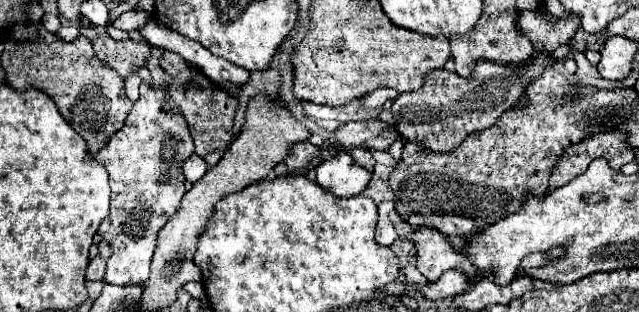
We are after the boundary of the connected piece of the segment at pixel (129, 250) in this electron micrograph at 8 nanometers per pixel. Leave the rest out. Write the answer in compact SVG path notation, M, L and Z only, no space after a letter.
M151 83L141 85L141 97L129 111L125 125L119 133L115 133L109 143L95 155L95 161L105 165L109 171L109 183L111 183L111 213L107 219L99 225L99 235L103 241L111 245L111 257L106 264L104 280L112 285L145 287L149 279L149 265L151 265L151 253L155 251L155 239L157 231L177 213L179 203L185 195L185 177L183 177L183 163L193 155L193 139L189 133L189 127L185 123L185 117L181 117L179 111L163 109L165 103L165 87L155 89Z

